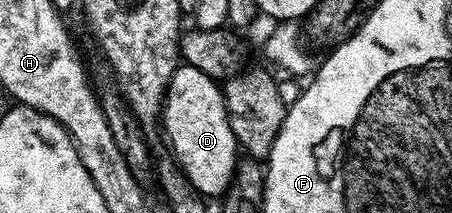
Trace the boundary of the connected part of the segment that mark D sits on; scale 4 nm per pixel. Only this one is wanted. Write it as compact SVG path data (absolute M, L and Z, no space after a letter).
M181 63L168 83L162 105L164 136L172 143L171 155L201 197L223 197L236 174L238 141L230 126L228 106L221 85L194 66Z

